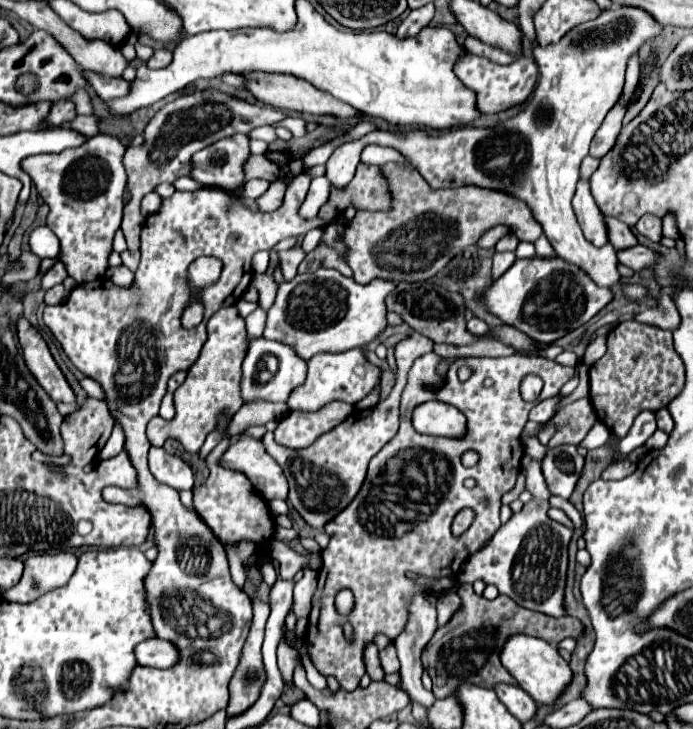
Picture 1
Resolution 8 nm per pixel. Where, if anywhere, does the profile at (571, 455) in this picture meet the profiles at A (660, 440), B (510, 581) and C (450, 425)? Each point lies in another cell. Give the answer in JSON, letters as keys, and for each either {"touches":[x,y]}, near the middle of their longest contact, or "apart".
{"A":"apart","B":{"touches":[545,479]},"C":"apart"}

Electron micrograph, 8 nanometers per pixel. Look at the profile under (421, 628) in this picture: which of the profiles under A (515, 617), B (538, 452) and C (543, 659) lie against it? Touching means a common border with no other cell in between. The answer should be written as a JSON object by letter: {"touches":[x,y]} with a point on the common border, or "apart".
{"A":{"touches":[423,649]},"B":"apart","C":"apart"}

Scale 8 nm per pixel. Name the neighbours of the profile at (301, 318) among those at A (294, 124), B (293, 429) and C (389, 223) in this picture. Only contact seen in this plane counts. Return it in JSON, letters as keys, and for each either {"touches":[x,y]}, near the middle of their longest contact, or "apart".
{"A":"apart","B":"apart","C":{"touches":[374,278]}}

